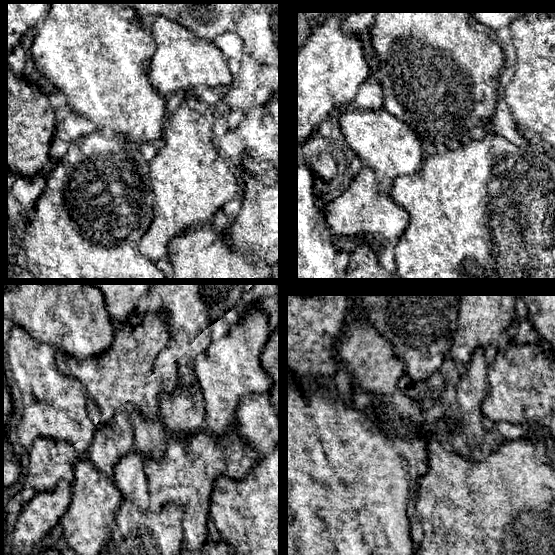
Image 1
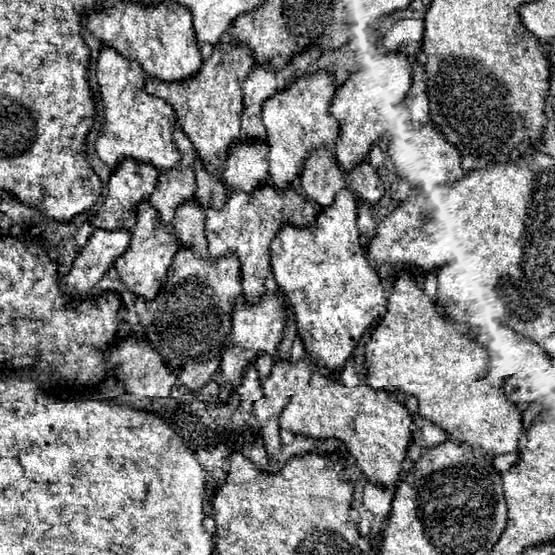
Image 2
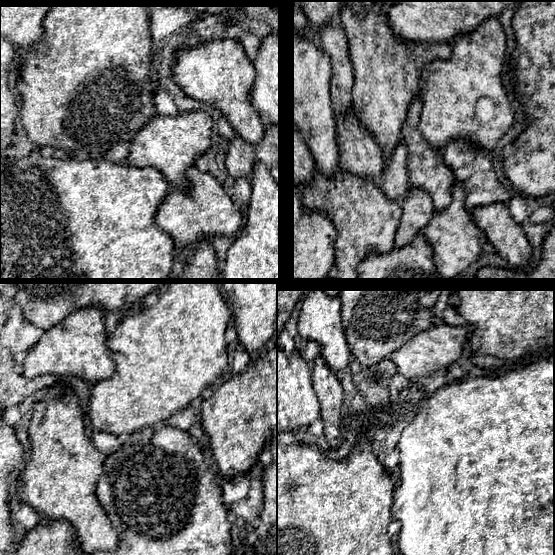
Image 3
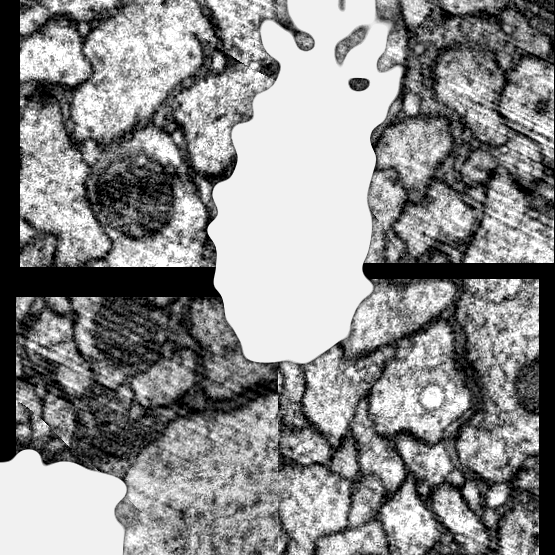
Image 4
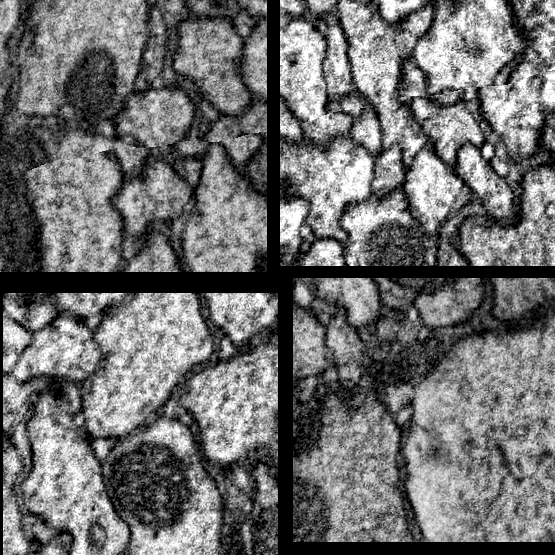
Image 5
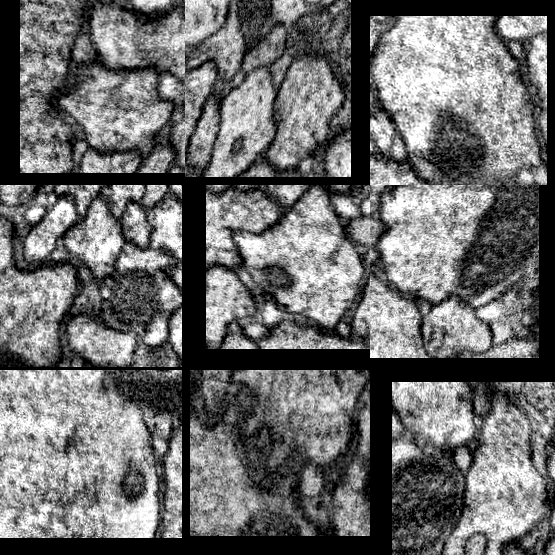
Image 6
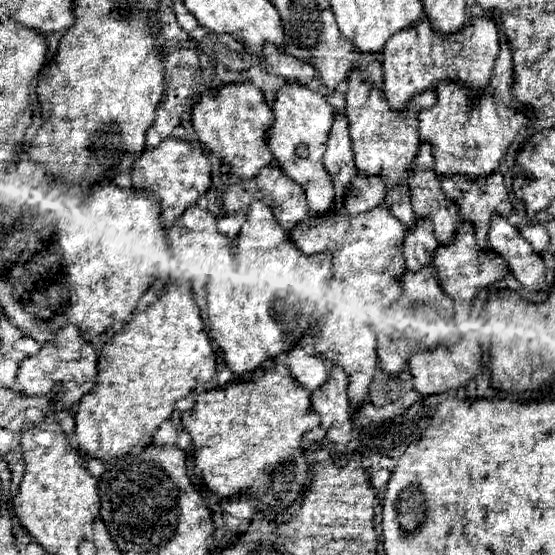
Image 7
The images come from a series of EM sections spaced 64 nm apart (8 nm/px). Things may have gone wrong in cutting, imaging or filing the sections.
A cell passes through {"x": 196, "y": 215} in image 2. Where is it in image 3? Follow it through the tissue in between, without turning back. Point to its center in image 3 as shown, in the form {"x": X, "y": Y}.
{"x": 416, "y": 214}

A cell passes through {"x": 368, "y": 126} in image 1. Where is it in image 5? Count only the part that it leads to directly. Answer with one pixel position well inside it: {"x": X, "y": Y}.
{"x": 158, "y": 119}

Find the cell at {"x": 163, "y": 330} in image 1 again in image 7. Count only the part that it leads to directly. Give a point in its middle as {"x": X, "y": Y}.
{"x": 384, "y": 141}

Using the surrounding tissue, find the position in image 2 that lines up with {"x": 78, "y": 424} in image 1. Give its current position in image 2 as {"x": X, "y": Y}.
{"x": 164, "y": 138}

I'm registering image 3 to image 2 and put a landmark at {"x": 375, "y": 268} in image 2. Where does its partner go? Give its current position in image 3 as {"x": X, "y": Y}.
{"x": 233, "y": 235}

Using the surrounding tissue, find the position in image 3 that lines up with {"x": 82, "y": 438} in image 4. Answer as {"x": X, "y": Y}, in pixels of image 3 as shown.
{"x": 351, "y": 419}

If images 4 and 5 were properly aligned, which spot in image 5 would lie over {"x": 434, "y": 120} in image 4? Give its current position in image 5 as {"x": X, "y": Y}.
{"x": 172, "y": 82}

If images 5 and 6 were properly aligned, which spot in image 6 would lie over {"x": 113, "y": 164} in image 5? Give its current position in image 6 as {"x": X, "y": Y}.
{"x": 393, "y": 192}

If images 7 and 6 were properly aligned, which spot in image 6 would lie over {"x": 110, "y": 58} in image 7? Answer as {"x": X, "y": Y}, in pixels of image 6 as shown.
{"x": 447, "y": 66}

